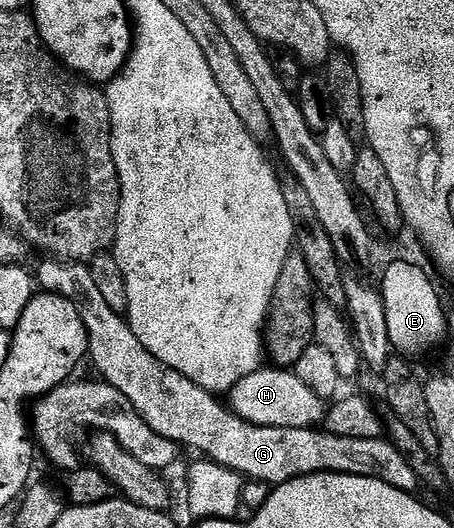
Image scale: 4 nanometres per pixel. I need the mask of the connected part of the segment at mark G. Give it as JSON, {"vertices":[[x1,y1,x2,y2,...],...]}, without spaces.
{"vertices":[[42,261,36,270,36,283,43,292,62,295,76,305,86,330,88,358,101,382,115,387,131,403,160,437,177,443,179,448,191,447,209,462,218,463,247,480,277,485,296,477,336,473,379,479,401,491,411,493,419,490,420,484,412,465,404,461,389,439,368,437,336,437,336,433,325,429,280,429,272,425,252,425,231,411,217,394,204,390,196,381,188,381,184,373,168,369,132,333,129,323,121,314,108,309,107,302,96,289,92,273,85,262]]}

